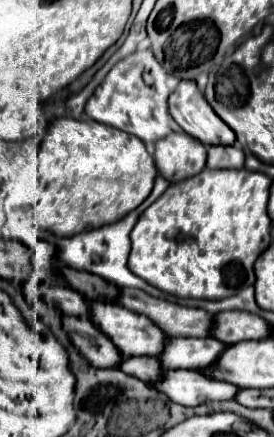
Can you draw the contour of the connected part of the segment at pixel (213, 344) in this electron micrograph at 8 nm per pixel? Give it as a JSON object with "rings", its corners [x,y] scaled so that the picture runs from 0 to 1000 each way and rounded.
{"rings":[[[613,776],[613,799],[577,812],[599,844],[708,844],[737,849],[766,840],[818,803],[818,785],[788,776]]]}

